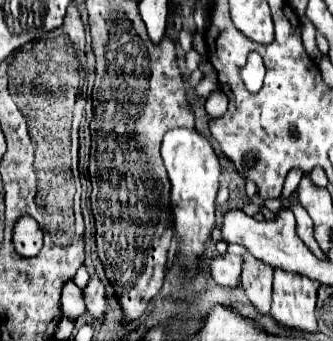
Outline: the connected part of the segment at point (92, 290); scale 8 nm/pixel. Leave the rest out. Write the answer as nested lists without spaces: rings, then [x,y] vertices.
[[[93,276],[89,280],[89,284],[83,288],[83,298],[85,298],[85,304],[87,304],[87,314],[101,322],[103,320],[103,314],[105,314],[105,306],[107,306],[107,300],[105,300],[105,288],[103,284],[99,282],[97,276]]]

